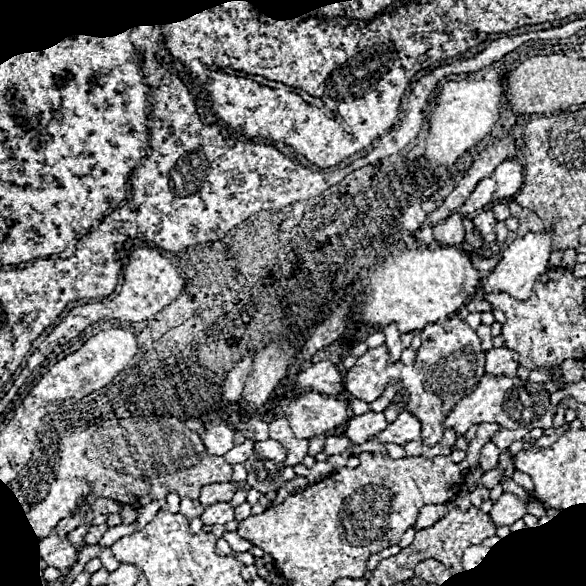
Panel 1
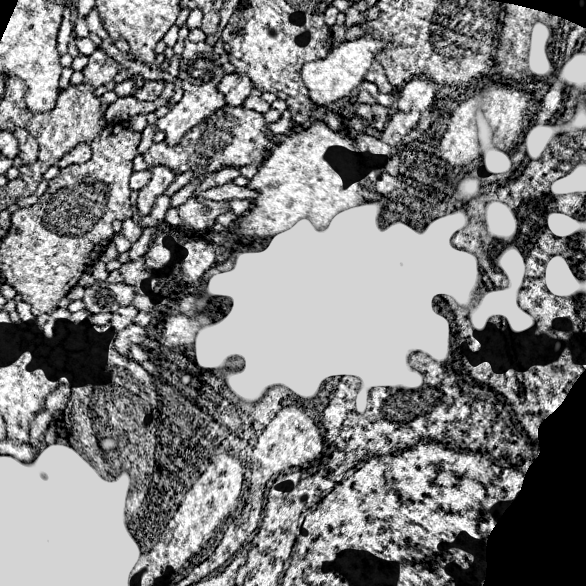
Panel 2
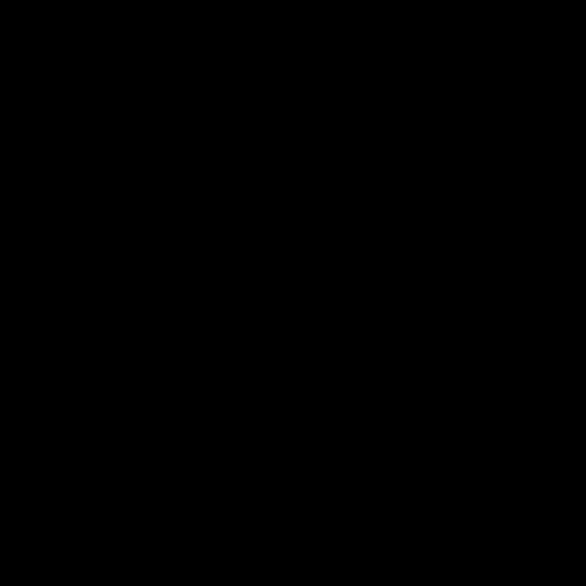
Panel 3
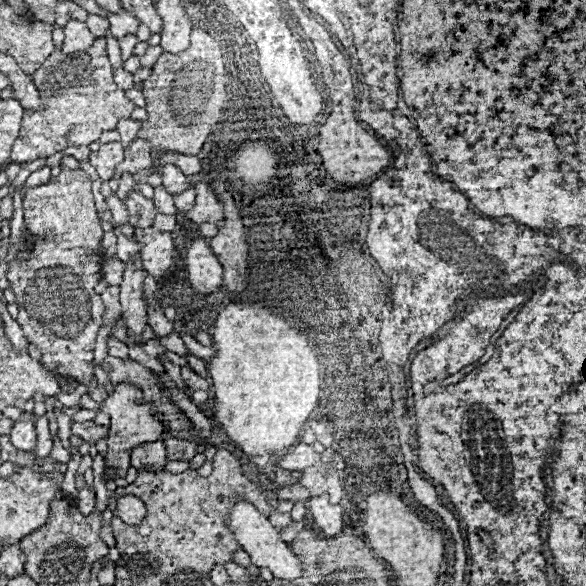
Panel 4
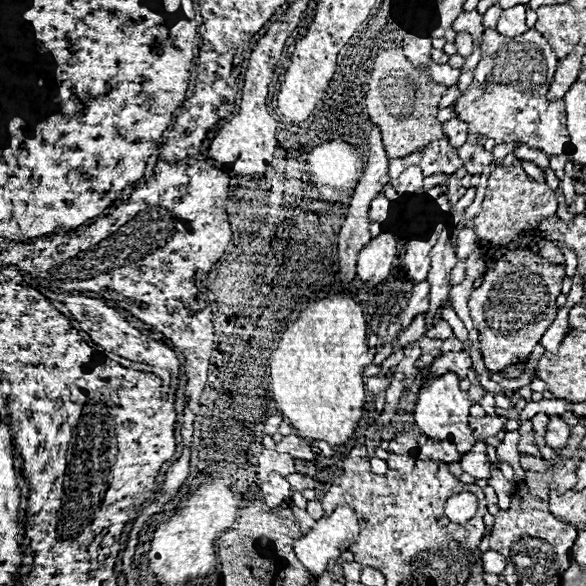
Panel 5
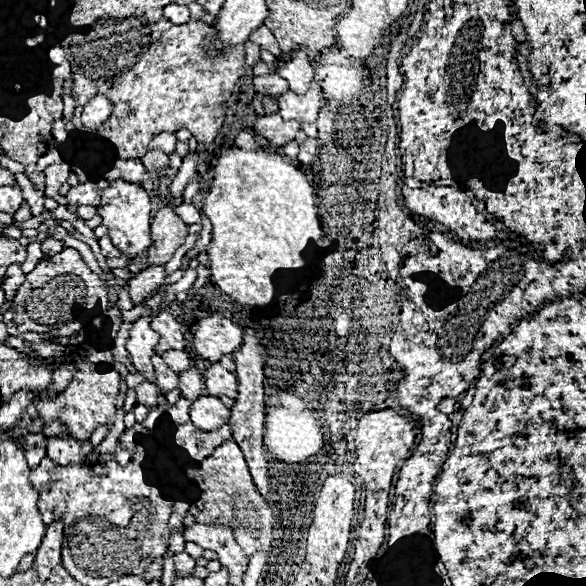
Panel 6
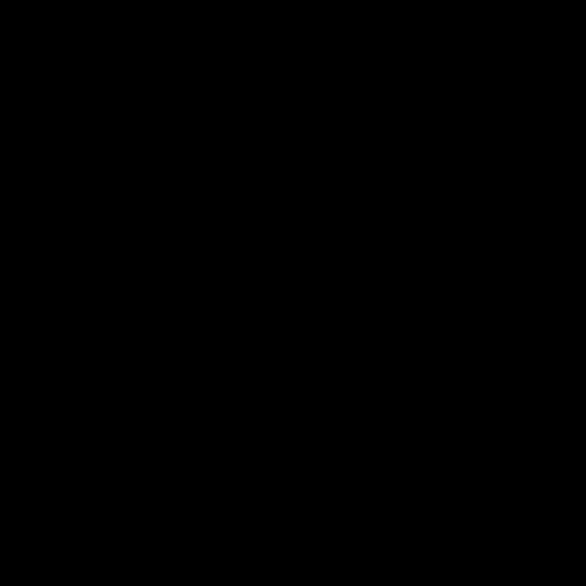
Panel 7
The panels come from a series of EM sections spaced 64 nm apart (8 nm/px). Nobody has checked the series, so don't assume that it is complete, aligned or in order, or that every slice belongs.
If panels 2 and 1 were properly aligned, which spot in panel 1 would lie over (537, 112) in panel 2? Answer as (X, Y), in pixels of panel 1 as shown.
(485, 62)

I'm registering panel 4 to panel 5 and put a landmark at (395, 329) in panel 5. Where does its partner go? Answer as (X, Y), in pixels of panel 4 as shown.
(179, 331)

